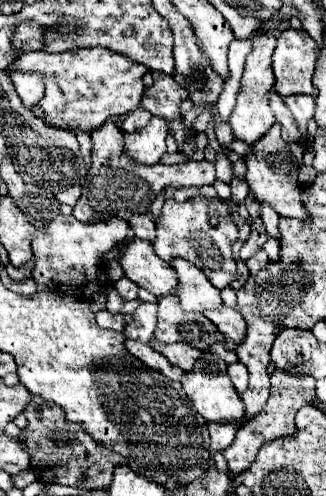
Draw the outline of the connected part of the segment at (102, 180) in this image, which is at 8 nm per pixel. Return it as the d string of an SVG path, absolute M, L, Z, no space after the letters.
M104 122L96 132L92 132L92 140L100 140L100 156L96 154L96 166L88 170L82 184L82 198L74 206L74 216L78 220L106 220L106 218L124 218L130 220L134 214L144 214L150 210L150 204L158 196L162 188L184 188L184 186L206 186L216 182L214 162L208 160L188 160L182 164L154 164L152 168L136 164L124 152L124 134L114 122Z

